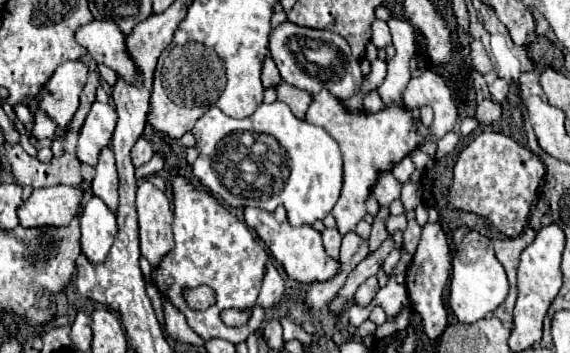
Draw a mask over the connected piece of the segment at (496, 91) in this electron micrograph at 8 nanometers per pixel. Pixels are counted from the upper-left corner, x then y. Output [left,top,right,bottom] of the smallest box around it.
[489,78,509,102]

